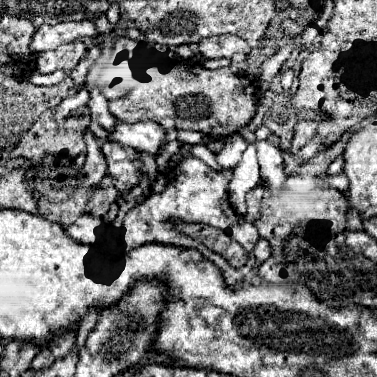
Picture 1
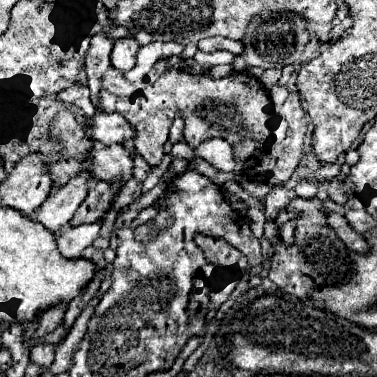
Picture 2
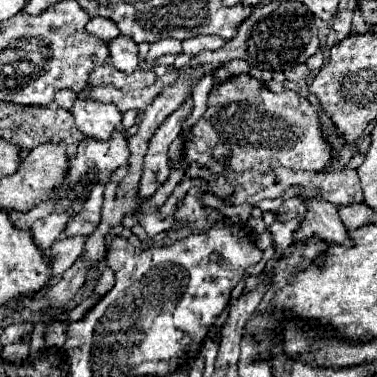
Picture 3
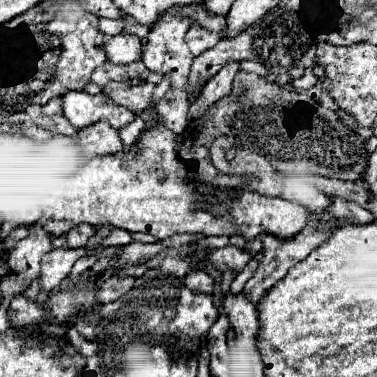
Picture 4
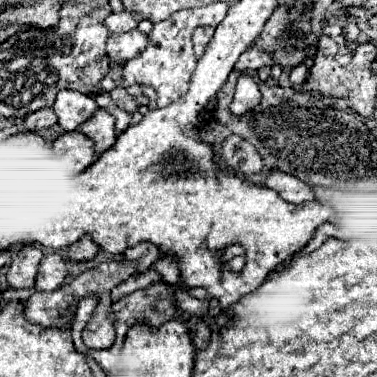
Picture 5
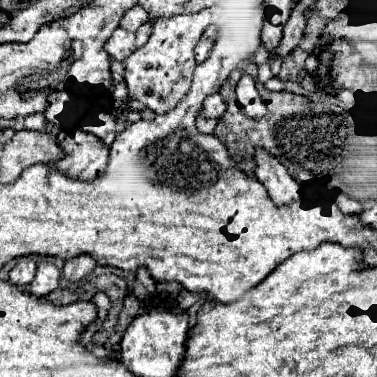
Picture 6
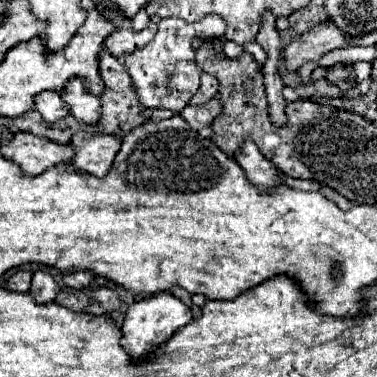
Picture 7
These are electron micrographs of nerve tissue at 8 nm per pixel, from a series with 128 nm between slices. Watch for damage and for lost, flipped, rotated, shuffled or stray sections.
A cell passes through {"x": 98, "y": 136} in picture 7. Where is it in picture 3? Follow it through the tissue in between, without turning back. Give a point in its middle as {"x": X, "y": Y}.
{"x": 45, "y": 169}

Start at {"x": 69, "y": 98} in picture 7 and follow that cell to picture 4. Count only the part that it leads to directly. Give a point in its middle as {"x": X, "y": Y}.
{"x": 99, "y": 140}

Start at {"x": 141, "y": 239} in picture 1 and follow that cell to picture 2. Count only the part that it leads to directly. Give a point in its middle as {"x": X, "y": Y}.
{"x": 138, "y": 329}

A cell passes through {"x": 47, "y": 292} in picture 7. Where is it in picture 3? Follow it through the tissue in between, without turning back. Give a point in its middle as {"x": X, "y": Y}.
{"x": 64, "y": 253}

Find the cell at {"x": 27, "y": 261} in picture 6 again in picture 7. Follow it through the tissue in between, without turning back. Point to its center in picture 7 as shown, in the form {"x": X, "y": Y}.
{"x": 20, "y": 281}

